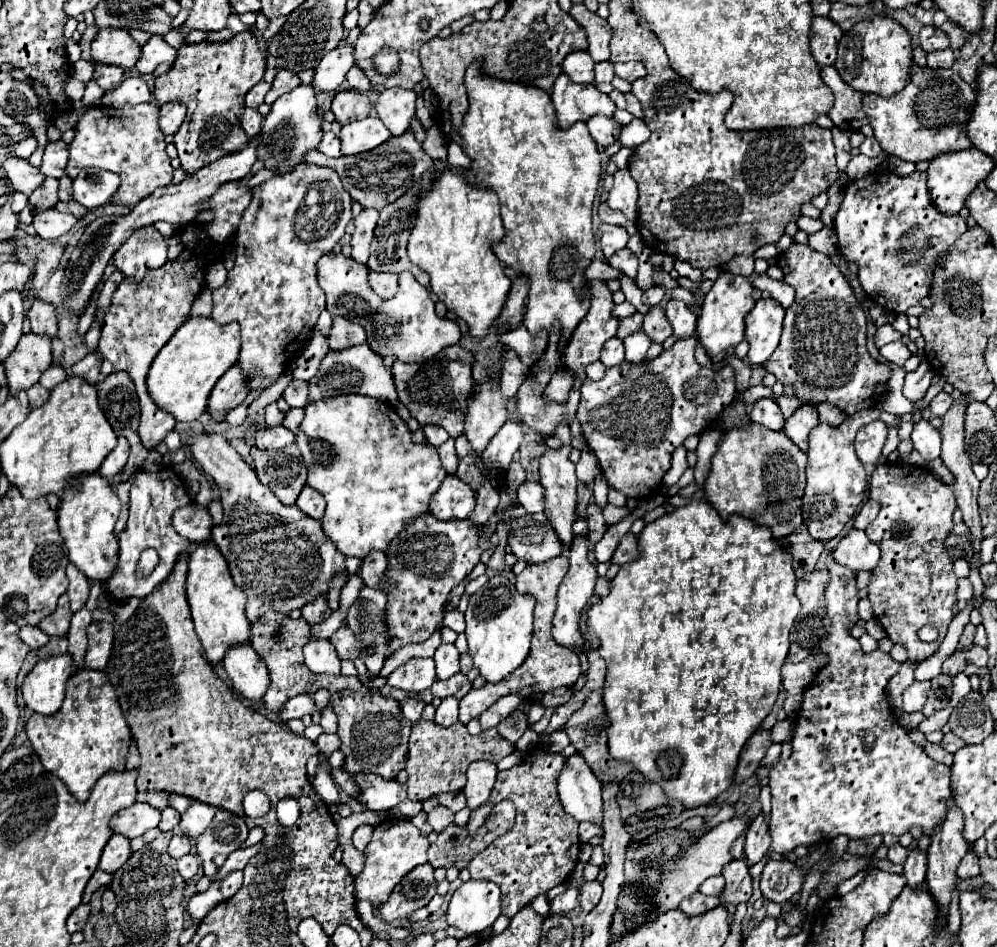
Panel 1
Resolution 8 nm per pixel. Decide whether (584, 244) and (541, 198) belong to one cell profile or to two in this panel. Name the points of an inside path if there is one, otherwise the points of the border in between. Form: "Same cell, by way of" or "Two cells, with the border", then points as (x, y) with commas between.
Same cell, by way of (586, 225)

